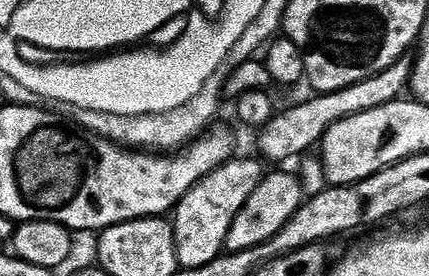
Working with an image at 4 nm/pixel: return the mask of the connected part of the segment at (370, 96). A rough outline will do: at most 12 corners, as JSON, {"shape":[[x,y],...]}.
{"shape":[[391,68],[288,106],[258,132],[271,161],[304,156],[335,122],[398,100],[408,78]]}

